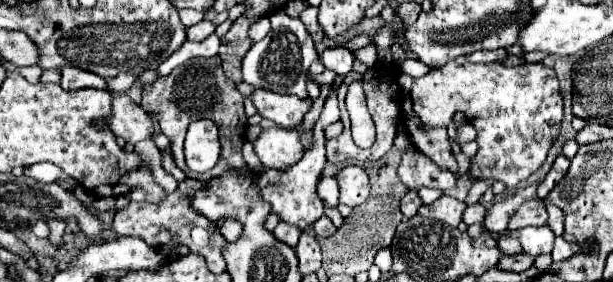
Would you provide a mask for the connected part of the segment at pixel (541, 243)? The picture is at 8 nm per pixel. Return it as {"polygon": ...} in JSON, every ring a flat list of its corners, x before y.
{"polygon":[[530,226,530,228,520,228,516,232,510,232,514,238,522,242,522,250,526,254,550,254,554,246,554,232,548,226]]}

